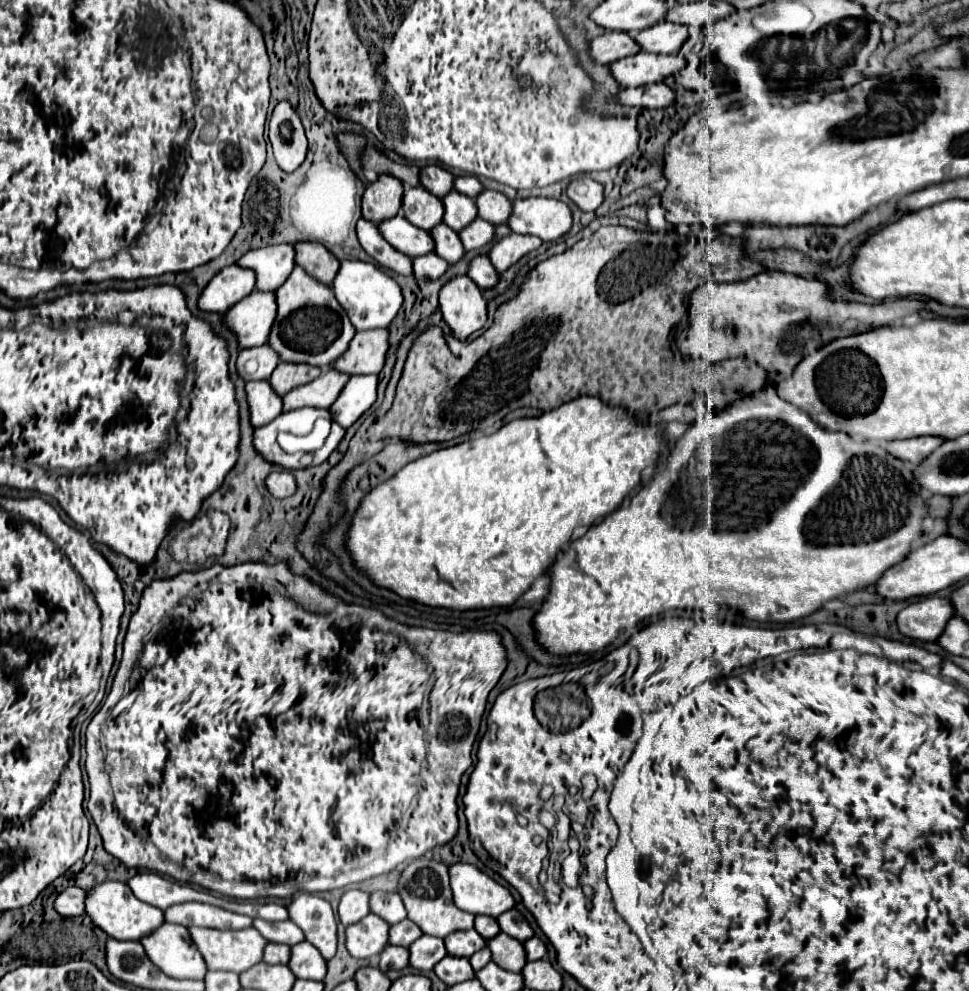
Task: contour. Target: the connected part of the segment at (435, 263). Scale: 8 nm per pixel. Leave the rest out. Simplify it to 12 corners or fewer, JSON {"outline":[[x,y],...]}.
{"outline":[[435,253],[413,257],[415,279],[439,279],[447,261]]}

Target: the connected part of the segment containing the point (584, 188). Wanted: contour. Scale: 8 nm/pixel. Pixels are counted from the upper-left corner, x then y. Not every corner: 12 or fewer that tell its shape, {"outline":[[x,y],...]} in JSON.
{"outline":[[589,177],[569,183],[567,197],[581,211],[603,203],[603,185]]}

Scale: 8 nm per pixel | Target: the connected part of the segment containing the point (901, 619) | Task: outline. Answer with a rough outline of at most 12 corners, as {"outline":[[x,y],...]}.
{"outline":[[925,597],[897,613],[905,637],[935,641],[953,617],[951,601]]}

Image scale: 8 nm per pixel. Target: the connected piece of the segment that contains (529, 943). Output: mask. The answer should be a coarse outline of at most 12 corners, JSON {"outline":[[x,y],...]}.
{"outline":[[537,937],[527,939],[523,949],[527,961],[543,959],[545,943]]}

